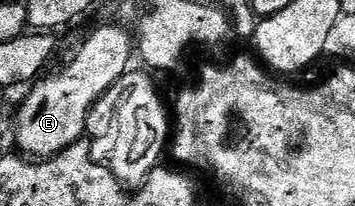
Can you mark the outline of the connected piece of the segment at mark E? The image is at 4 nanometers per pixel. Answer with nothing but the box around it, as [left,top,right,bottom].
[18,25,136,158]

